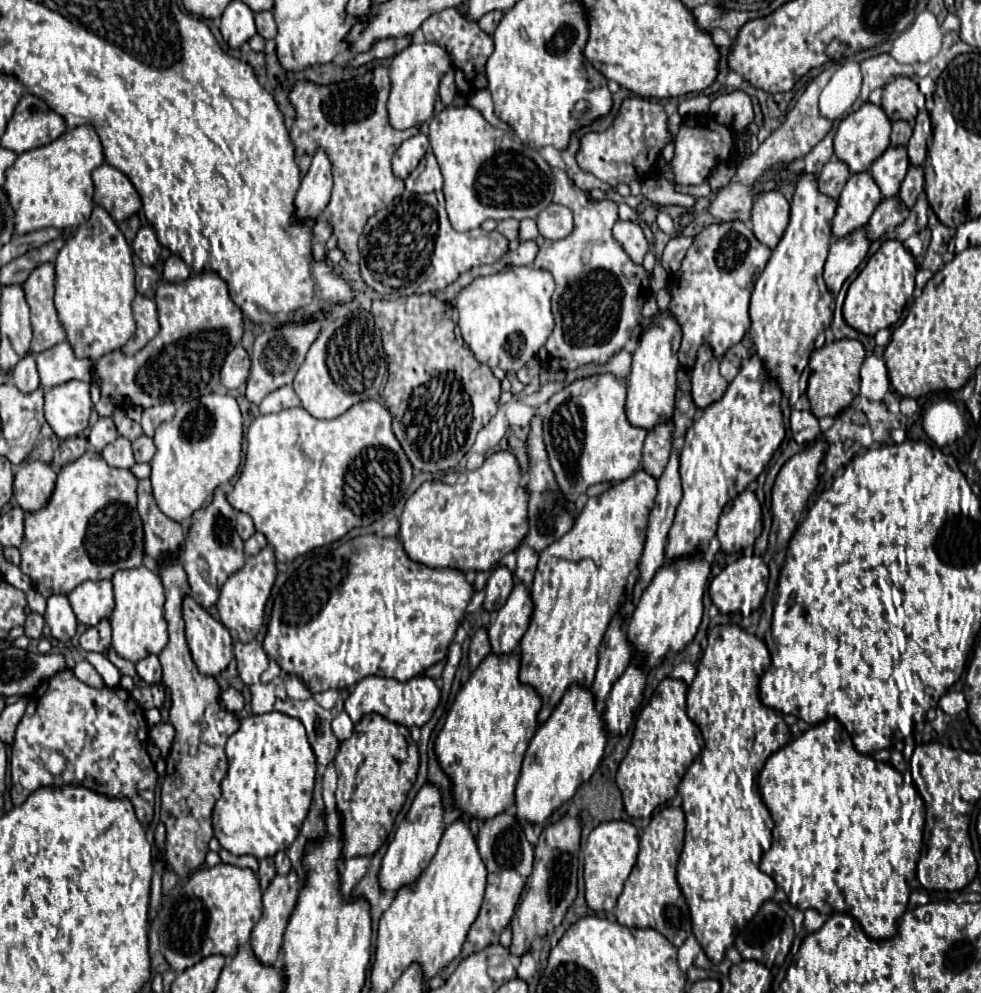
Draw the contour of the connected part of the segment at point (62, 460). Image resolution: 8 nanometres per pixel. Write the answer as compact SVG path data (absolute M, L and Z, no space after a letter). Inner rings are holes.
M83 437L65 439L65 441L61 441L61 445L57 447L51 463L53 463L57 469L61 469L63 465L73 463L75 459L79 459L79 457L85 453L85 447L87 447L87 439L83 439Z

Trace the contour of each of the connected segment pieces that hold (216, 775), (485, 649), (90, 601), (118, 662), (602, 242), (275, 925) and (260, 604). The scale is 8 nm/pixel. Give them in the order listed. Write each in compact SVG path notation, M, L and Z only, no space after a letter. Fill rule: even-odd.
M149 479L139 481L137 495L137 509L145 529L145 553L157 561L159 577L165 587L165 619L169 623L169 643L161 651L159 661L163 667L163 683L169 687L173 701L169 709L169 723L175 727L175 739L167 757L167 769L161 785L161 823L165 825L165 849L157 849L157 855L163 857L167 869L177 877L187 877L205 863L205 855L209 851L209 841L213 837L211 811L215 801L221 797L221 781L229 767L225 743L229 735L239 729L239 717L237 713L221 707L221 687L217 677L201 675L197 671L185 643L181 599L189 593L189 585L179 559L175 555L169 559L163 557L165 551L173 551L183 545L185 531L179 523L161 513L153 499Z
M479 629L469 645L469 671L473 671L485 657L489 655L489 639L487 629Z
M85 581L71 591L69 603L77 615L77 621L91 627L97 625L103 617L113 613L113 585L111 581Z
M109 649L109 655L107 655L107 657L109 657L109 661L111 661L123 675L129 675L129 677L135 677L135 675L137 675L137 673L135 673L135 663L119 657L113 649Z
M553 169L553 175L553 203L573 211L575 229L561 241L545 239L535 265L549 271L555 279L555 293L551 297L555 329L545 343L545 351L549 357L559 359L565 371L573 371L589 363L603 365L623 349L641 319L641 307L649 295L649 273L641 265L635 265L611 237L611 227L619 219L617 205L613 201L587 199L561 169Z
M291 871L289 875L277 875L273 879L273 883L269 885L269 889L263 893L263 915L257 921L257 925L253 927L251 941L249 941L251 951L259 963L263 963L263 965L275 965L277 963L279 953L281 953L283 933L285 933L287 923L289 923L289 915L293 913L293 907L297 903L297 895L299 895L301 887L303 887L303 881L297 877L295 871Z
M265 547L253 557L247 557L247 563L243 569L233 573L227 583L221 589L219 601L217 601L217 611L219 619L227 629L237 629L239 639L243 643L249 643L255 639L263 625L263 613L265 613L265 603L269 599L269 593L273 589L273 583L277 579L277 567L275 567L275 555L271 547Z

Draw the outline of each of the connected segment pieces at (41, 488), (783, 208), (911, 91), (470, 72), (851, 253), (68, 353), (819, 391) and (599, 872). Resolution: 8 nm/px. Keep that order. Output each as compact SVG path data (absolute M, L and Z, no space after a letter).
M43 461L23 463L15 473L13 497L25 513L39 511L49 503L55 479L55 471Z
M777 189L761 193L753 203L751 221L755 237L775 249L789 223L789 201Z
M895 77L893 83L883 87L881 109L891 121L913 121L917 117L915 95L919 93L917 81L909 77Z
M445 9L445 11L433 13L429 19L425 19L421 29L429 43L441 45L447 51L447 55L451 57L453 71L455 71L455 85L457 85L457 93L461 97L469 99L473 93L487 87L485 63L487 63L489 55L493 53L493 39L491 39L491 35L487 35L485 31L479 29L477 21L465 19L465 15L459 9Z
M857 229L849 233L843 239L835 239L829 247L829 257L825 261L823 279L827 289L837 295L845 279L859 267L859 263L865 259L869 249L869 239L865 235L865 229Z
M63 341L37 357L37 369L41 375L41 385L45 389L51 389L55 385L67 383L71 379L91 383L93 379L93 361L91 359L79 359L73 353L73 347L69 341Z
M841 339L823 345L809 357L809 381L807 397L815 417L835 417L859 395L859 369L865 359L865 349L859 341Z
M607 821L599 823L583 849L585 857L585 897L587 905L595 911L613 911L617 897L623 891L623 883L627 881L639 851L639 831L627 821Z

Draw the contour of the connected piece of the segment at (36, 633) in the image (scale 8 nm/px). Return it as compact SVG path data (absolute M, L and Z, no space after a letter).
M29 613L29 615L27 615L27 621L25 621L25 625L23 625L25 635L27 635L29 639L39 639L41 633L43 633L43 625L45 625L45 621L43 621L43 617L41 617L39 613Z

